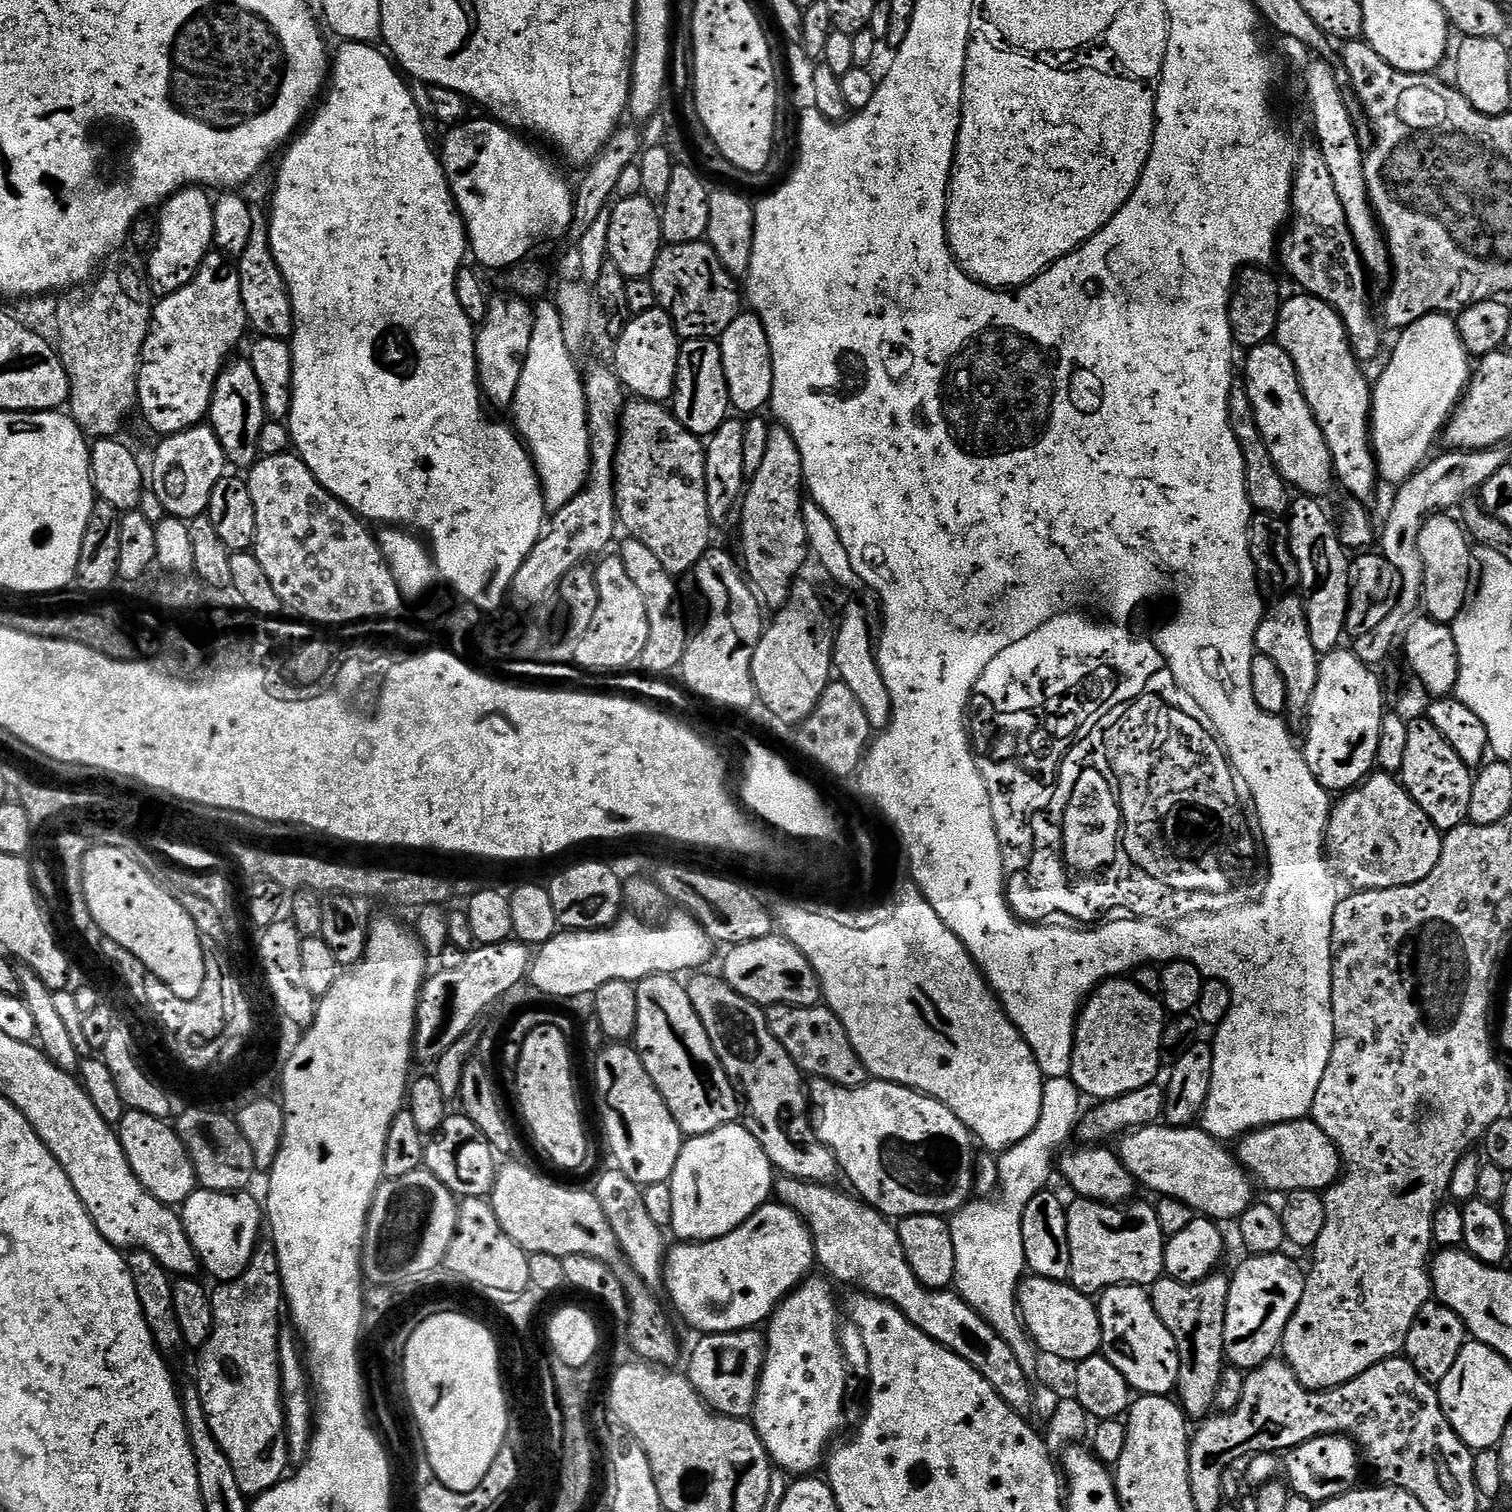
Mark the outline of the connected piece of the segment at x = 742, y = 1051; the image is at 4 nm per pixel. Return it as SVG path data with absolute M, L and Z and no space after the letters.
M704 974L693 975L689 979L693 980L687 981L690 1002L694 1002L694 1010L702 1018L702 1026L706 1026L714 1054L718 1054L732 1087L742 1097L746 1126L766 1150L773 1169L795 1180L812 1180L816 1184L835 1181L840 1164L812 1127L805 1077L786 1054L782 1042L774 1038L765 1009L742 998L719 975L700 975Z

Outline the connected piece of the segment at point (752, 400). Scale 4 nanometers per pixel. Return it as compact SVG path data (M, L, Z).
M751 310L741 311L739 316L726 326L726 330L718 338L722 366L726 374L728 387L728 403L733 409L747 414L756 414L769 407L774 386L774 370L772 369L772 351L766 338L766 330L762 322Z

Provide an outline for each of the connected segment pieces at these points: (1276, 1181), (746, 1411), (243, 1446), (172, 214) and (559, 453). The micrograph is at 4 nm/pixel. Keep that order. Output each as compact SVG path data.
M1311 1118L1258 1128L1247 1133L1238 1147L1238 1159L1245 1169L1270 1191L1279 1194L1327 1190L1342 1176L1342 1157L1336 1143Z
M760 1330L742 1332L714 1332L699 1337L700 1341L692 1348L692 1357L688 1360L686 1375L694 1390L708 1403L713 1412L721 1416L733 1416L739 1420L748 1420L756 1405L756 1395L760 1386L760 1375L764 1369L764 1349L766 1336Z
M271 1242L257 1244L248 1269L238 1278L221 1283L217 1288L220 1289L211 1293L214 1314L212 1333L198 1352L198 1387L210 1430L218 1446L222 1446L226 1458L230 1458L230 1466L234 1466L238 1490L242 1490L244 1496L255 1498L285 1479L290 1465L288 1430L284 1427L284 1383L280 1377L280 1308L282 1312L286 1301L276 1245Z
M189 186L175 192L159 209L160 225L156 228L156 245L146 267L146 279L153 297L163 298L182 290L189 284L202 266L202 262L213 251L214 245L214 200L203 187Z
M548 298L541 299L534 308L534 334L530 334L530 354L526 354L522 378L518 378L518 390L512 399L510 415L513 416L511 419L520 439L536 463L536 473L544 491L544 507L552 514L562 510L566 502L570 502L584 489L588 483L588 466L592 463L584 381L581 369L576 369L576 360L577 357L566 348L562 318L555 303Z

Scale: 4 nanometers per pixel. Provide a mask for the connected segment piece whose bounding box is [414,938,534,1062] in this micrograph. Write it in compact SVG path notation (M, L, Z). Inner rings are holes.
M509 938L507 940L503 940L502 942L498 942L497 944L482 944L473 947L473 949L473 952L469 951L467 955L465 955L462 966L458 966L458 970L433 971L431 975L425 979L424 987L420 989L420 1008L416 1011L416 1039L414 1041L414 1052L415 1055L419 1057L419 1059L421 1056L422 1059L428 1060L428 1062L436 1061L436 1059L438 1059L447 1048L454 1046L454 1042L458 1042L458 1038L462 1038L466 1033L469 1032L470 1029L477 1027L478 1021L476 1021L476 1019L478 1019L479 1016L491 1006L491 1004L498 1003L499 1000L507 994L507 992L514 991L515 988L523 982L523 980L525 983L525 981L529 979L530 973L532 971L532 962L534 959L533 949L529 947L529 945L521 944L520 941L515 938Z

